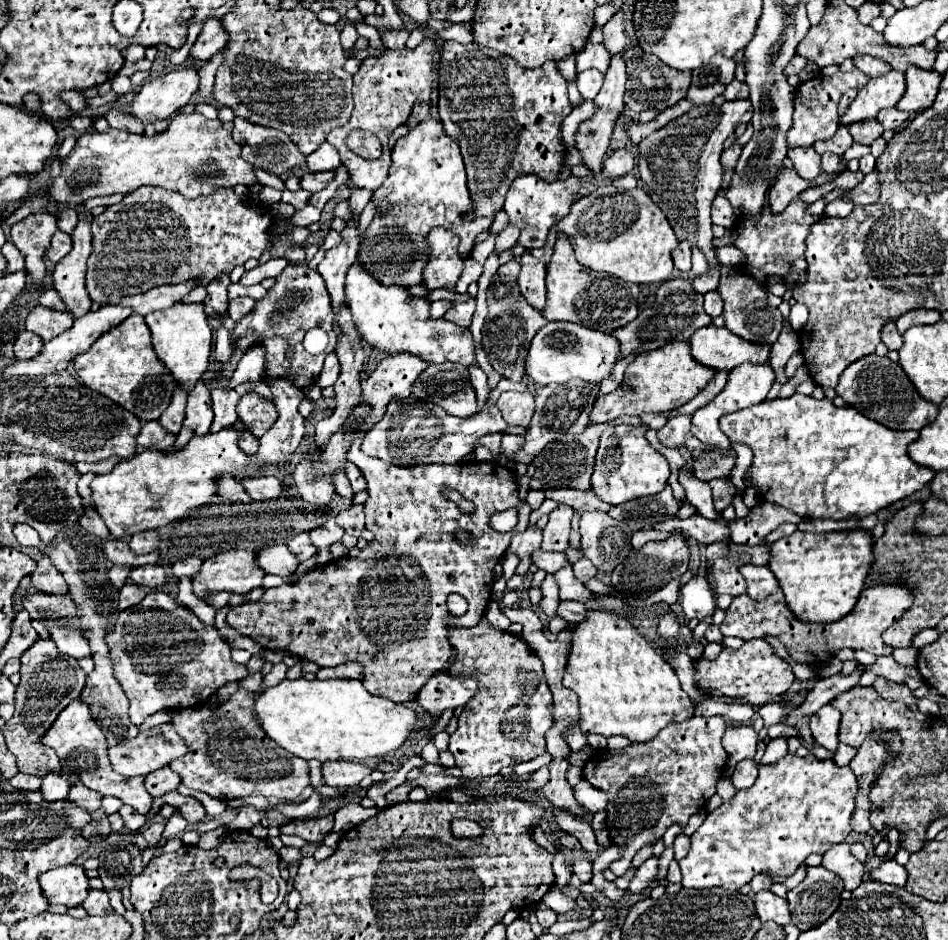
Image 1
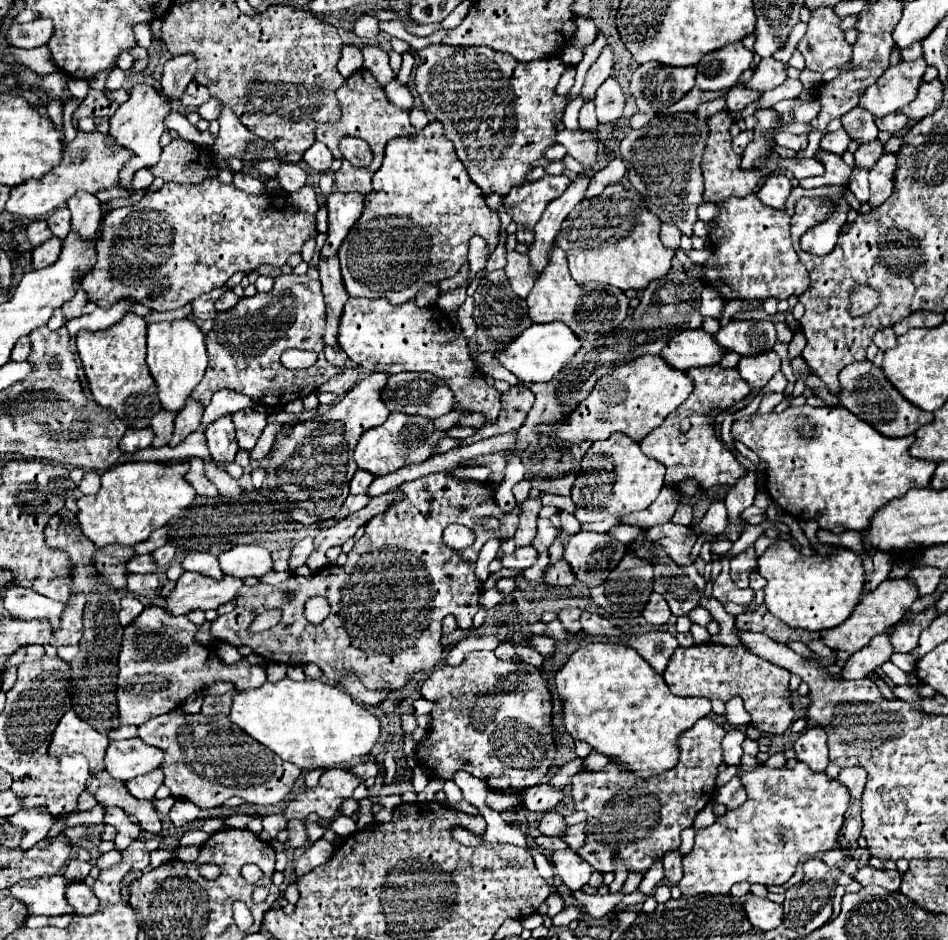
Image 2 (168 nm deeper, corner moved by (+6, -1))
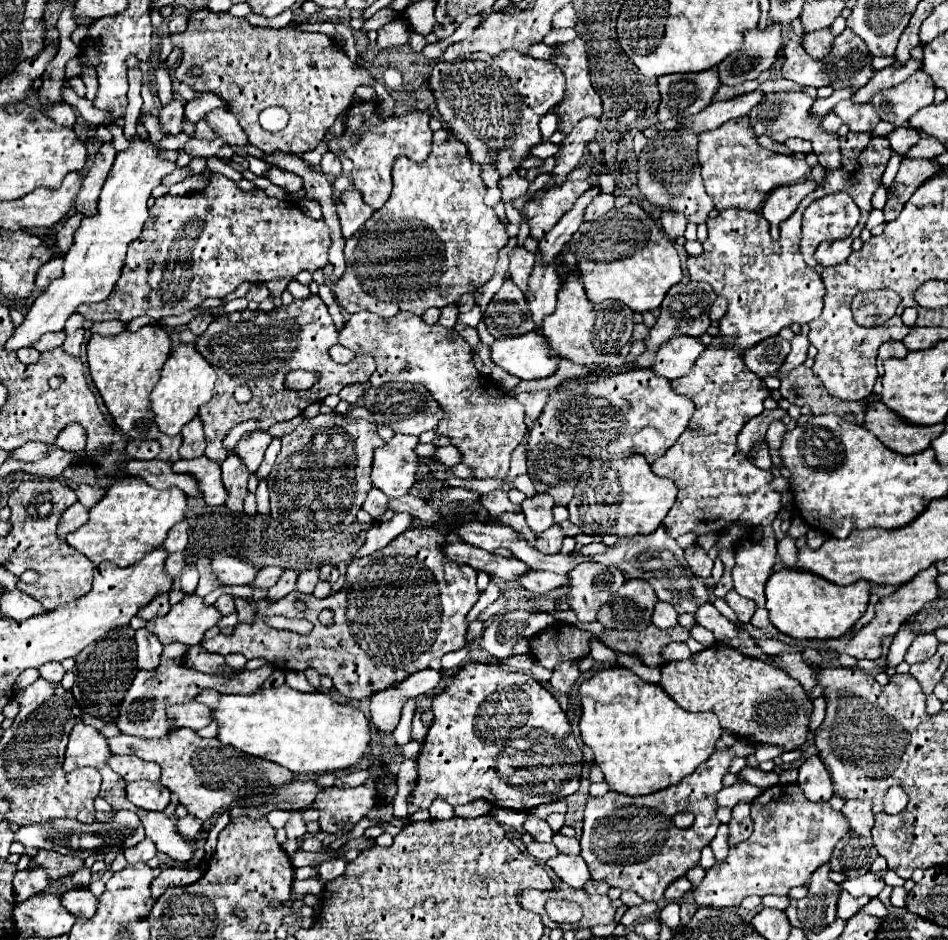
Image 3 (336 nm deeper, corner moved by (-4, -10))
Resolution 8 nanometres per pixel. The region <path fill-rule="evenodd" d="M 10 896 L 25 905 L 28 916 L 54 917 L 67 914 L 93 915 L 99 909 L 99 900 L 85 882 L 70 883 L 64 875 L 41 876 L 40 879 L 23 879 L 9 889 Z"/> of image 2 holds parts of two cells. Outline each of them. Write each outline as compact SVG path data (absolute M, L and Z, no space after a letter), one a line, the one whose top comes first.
M64 875L41 876L40 879L23 879L10 889L10 896L25 905L28 916L54 917L74 914L74 909L65 899L69 881Z
M85 882L69 883L65 891L65 899L77 915L93 915L99 909L97 896Z

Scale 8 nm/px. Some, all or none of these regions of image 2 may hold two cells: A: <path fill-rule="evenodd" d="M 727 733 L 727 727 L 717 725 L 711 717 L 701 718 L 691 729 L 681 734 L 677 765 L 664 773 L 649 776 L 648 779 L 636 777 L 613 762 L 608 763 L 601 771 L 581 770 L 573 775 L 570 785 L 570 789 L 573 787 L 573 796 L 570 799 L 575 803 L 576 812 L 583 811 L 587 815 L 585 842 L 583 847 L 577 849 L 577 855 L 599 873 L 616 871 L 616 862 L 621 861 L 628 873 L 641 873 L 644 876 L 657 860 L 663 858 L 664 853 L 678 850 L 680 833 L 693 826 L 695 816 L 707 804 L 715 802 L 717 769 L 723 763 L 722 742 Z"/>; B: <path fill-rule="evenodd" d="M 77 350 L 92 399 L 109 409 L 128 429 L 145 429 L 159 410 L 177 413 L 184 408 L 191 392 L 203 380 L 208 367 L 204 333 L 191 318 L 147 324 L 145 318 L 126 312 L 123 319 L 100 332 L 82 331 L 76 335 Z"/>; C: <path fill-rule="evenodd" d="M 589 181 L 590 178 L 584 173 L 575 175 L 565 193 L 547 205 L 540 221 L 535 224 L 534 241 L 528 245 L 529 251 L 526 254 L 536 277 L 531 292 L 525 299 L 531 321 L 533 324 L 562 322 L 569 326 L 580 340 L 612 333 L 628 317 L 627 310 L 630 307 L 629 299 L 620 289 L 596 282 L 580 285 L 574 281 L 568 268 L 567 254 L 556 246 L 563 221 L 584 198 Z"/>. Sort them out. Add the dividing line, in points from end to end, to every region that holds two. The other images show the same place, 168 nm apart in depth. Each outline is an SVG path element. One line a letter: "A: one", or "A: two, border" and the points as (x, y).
A: one
B: two, border (149, 324), (145, 338), (145, 361), (156, 388), (157, 403), (162, 409)
C: two, border (555, 245), (550, 253), (548, 263), (537, 277)

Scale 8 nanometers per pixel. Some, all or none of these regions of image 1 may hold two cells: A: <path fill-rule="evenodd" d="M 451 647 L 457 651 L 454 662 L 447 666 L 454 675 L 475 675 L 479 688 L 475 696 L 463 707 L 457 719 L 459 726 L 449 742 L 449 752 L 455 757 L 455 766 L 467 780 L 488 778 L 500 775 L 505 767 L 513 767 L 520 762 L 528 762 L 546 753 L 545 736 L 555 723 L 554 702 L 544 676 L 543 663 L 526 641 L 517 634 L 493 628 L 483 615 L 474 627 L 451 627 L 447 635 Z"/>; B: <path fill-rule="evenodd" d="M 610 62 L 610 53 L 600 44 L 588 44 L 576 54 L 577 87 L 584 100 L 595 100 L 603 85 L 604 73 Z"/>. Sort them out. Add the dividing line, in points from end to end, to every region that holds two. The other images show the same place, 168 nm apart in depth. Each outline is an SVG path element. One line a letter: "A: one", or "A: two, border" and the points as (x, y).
A: one
B: two, border (578, 73), (589, 67), (596, 67), (603, 73)

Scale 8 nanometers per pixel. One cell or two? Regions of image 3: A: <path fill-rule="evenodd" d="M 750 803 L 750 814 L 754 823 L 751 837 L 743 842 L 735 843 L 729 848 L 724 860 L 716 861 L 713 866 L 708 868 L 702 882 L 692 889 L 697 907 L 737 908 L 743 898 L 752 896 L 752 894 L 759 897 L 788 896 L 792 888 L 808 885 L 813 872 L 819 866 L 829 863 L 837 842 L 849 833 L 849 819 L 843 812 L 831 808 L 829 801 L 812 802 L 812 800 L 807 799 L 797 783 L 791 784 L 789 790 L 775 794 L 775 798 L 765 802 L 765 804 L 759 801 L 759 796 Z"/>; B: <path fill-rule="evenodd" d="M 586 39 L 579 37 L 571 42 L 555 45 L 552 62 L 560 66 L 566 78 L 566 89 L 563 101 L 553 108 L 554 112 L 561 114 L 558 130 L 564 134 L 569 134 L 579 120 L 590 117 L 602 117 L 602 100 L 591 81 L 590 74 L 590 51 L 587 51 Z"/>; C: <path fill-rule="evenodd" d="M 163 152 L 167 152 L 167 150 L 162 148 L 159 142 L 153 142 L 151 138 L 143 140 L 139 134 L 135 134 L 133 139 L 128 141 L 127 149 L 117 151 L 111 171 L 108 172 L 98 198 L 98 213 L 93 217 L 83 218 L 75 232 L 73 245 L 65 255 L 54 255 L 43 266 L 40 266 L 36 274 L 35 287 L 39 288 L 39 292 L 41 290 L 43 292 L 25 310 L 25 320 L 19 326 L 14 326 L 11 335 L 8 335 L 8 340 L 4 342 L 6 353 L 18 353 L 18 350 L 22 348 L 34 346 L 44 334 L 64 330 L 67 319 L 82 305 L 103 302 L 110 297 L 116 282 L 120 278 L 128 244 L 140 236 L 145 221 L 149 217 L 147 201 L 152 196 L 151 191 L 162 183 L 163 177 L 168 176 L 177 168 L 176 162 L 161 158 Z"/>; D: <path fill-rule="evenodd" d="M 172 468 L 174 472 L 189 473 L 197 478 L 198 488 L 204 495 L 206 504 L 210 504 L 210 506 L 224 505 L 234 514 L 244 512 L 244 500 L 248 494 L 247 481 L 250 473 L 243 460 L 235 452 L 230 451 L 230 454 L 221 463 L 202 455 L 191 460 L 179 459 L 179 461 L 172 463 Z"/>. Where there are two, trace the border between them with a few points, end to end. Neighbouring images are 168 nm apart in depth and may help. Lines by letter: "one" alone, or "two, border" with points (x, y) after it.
A: one
B: one
C: two, border (63, 255), (61, 275), (54, 279), (44, 291)
D: two, border (220, 463), (222, 485), (228, 494), (225, 505)

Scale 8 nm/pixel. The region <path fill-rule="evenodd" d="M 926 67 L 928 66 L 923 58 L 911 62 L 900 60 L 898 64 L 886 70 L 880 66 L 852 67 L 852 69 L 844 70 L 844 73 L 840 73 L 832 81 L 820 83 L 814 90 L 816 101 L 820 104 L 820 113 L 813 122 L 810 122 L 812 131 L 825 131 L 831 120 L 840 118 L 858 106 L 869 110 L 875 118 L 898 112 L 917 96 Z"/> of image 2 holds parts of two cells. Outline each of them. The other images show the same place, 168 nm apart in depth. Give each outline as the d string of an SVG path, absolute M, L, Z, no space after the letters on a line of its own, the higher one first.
M918 58L911 62L900 60L898 64L884 70L881 77L866 89L864 95L861 96L861 100L859 100L858 106L869 110L875 118L885 117L898 112L917 96L926 67L928 66L923 58Z
M854 68L844 70L835 79L820 83L814 90L820 113L810 122L812 131L825 131L833 119L840 118L851 109L858 107L861 96L881 75L884 68Z

